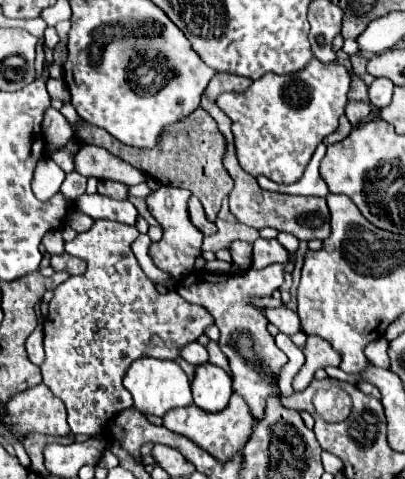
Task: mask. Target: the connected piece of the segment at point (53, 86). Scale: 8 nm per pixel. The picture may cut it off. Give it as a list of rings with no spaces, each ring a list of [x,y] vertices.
[[[51,79],[51,81],[47,83],[47,91],[49,91],[49,95],[51,95],[53,99],[63,101],[65,105],[71,101],[71,93],[69,93],[67,85],[65,85],[61,79]]]

